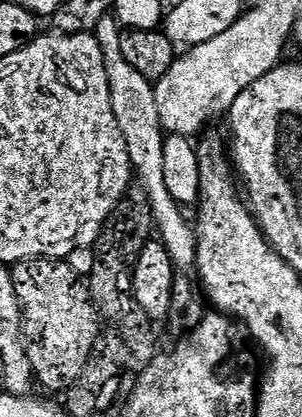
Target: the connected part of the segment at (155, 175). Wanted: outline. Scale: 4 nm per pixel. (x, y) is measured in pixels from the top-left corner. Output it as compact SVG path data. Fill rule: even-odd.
M116 16L105 17L97 24L95 36L97 48L105 60L105 70L109 80L111 91L111 111L115 111L115 123L120 140L126 151L129 152L129 164L132 172L139 180L140 188L149 196L149 202L153 208L153 219L159 240L165 246L165 250L171 255L174 266L189 271L197 263L197 238L192 224L185 222L182 206L171 199L167 191L167 183L163 183L163 147L167 136L161 127L159 119L159 103L155 103L155 85L148 81L131 63L123 59L123 47L121 46L121 34L123 30L117 24Z

